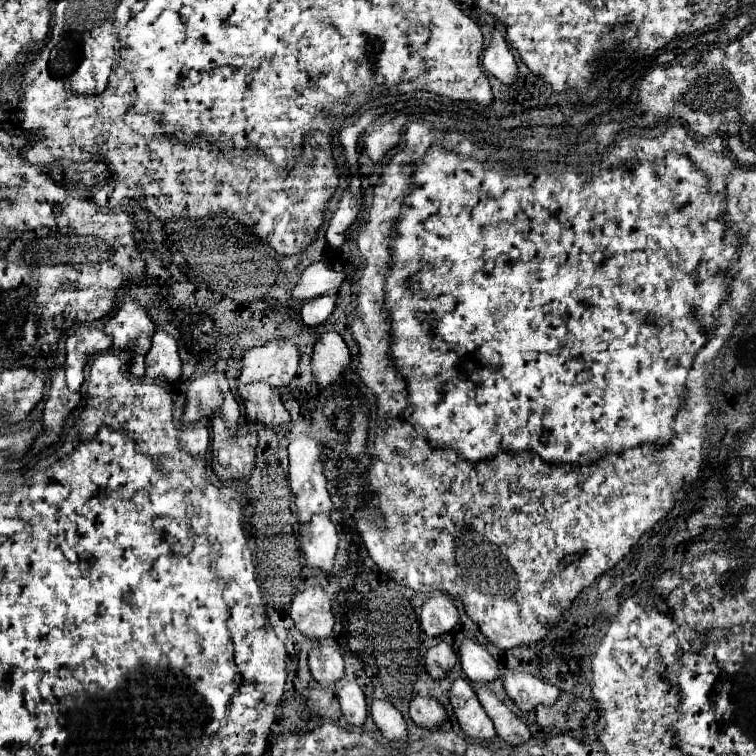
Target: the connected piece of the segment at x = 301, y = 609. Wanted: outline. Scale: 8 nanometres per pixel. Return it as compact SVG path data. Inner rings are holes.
M313 582L303 592L295 594L289 614L295 626L309 638L323 640L333 634L331 594L321 582Z

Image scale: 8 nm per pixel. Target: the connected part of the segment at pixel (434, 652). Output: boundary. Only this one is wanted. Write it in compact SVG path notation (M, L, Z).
M439 642L431 646L425 654L425 670L433 678L445 678L445 674L453 668L455 662L457 662L457 654L447 642Z

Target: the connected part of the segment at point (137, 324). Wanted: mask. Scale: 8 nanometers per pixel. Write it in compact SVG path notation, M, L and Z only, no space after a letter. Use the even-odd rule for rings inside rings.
M125 292L119 308L115 310L115 316L107 320L103 332L113 338L113 348L131 350L135 354L131 374L143 376L145 374L143 358L151 348L155 324L151 322L145 308L141 308L141 304L129 296L129 292Z

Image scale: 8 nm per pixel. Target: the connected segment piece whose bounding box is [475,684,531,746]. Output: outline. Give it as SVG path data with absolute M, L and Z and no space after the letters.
M483 684L475 686L475 694L481 702L481 706L485 708L485 712L489 714L489 718L495 724L495 732L499 738L503 738L509 744L523 744L529 740L529 730L527 726Z

